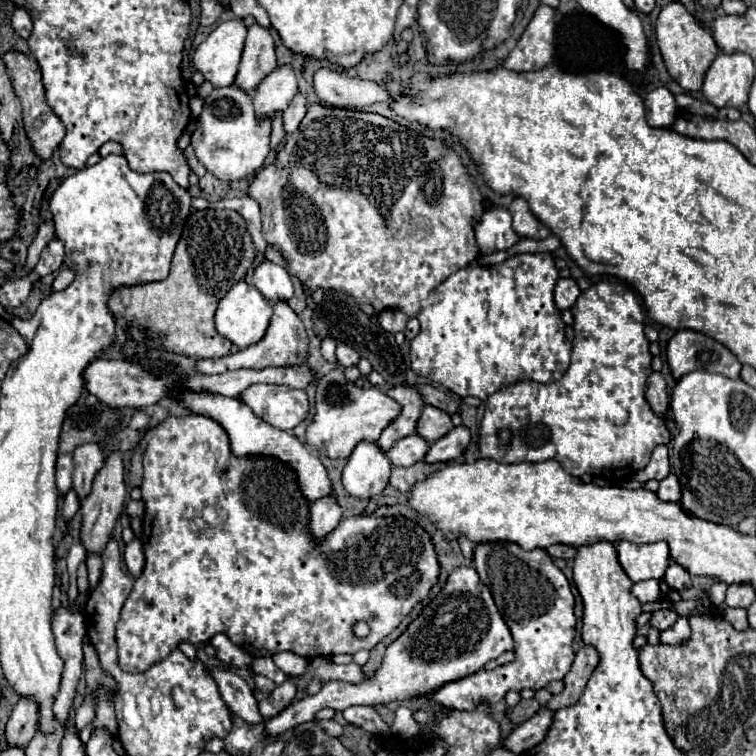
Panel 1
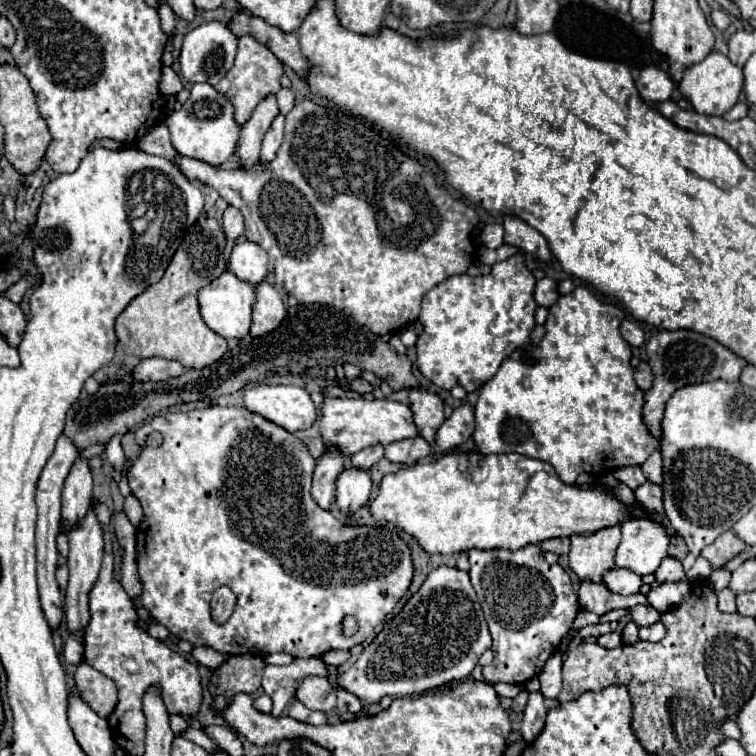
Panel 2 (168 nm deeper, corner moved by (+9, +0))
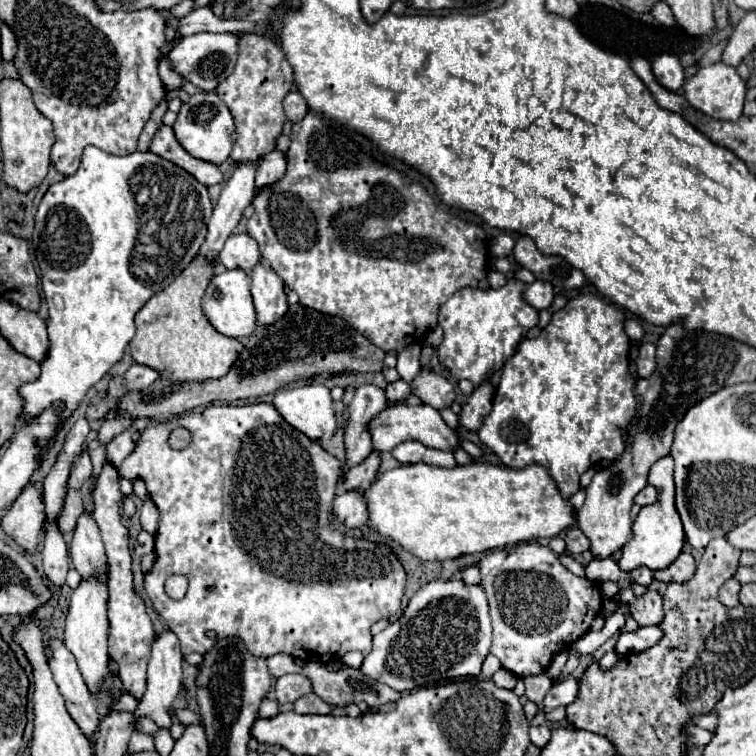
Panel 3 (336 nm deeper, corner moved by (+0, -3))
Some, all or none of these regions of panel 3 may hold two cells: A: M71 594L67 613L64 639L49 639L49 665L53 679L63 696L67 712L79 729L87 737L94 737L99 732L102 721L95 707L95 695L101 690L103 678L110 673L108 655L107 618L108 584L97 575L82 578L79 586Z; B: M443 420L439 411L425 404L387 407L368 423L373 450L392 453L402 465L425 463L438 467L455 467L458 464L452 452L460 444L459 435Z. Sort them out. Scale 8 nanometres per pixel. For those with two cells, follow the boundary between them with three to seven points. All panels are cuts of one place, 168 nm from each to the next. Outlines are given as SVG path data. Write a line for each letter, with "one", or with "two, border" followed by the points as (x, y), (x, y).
A: two, border (62, 640), (61, 642), (75, 659), (78, 671), (86, 686), (94, 695)
B: two, border (389, 451), (400, 442), (409, 439), (418, 440), (426, 446), (433, 448), (452, 451)

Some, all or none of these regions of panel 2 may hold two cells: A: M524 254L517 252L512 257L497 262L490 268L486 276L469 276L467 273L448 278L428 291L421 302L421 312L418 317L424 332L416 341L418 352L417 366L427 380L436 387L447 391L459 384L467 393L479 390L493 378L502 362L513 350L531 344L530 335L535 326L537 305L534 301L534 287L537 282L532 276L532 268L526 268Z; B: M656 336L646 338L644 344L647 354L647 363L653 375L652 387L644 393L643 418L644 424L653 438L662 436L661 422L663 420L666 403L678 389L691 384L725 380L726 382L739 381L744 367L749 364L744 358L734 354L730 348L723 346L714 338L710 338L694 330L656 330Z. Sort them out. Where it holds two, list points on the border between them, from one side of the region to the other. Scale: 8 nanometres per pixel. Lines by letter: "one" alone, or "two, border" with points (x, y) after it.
A: one
B: one

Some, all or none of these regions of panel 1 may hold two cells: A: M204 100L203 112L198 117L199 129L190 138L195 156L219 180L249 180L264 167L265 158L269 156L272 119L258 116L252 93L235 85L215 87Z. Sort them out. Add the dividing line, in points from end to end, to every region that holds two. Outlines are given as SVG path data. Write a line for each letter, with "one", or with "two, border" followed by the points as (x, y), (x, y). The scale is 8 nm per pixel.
A: one

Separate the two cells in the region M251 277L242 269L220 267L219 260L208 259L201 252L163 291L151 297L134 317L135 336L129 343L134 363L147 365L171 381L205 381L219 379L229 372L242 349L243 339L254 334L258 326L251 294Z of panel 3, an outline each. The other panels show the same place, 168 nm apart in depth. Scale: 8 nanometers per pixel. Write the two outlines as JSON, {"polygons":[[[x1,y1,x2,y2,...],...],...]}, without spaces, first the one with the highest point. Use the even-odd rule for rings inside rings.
{"polygons":[[[198,252,198,255,190,261,190,265,187,265,187,268,183,269,182,273,177,275,166,289,156,293,143,305,134,317,136,333,129,343,129,351,134,363,152,367,152,369,161,372,162,378,175,382,219,379,229,372,229,368,244,349,243,341,219,333,209,323,202,308,203,295,219,267,219,260,208,259,201,252]],[[219,267,202,298,202,308,207,320,219,333,243,341,254,334,258,326,251,294,251,277,242,269,229,270]]]}

